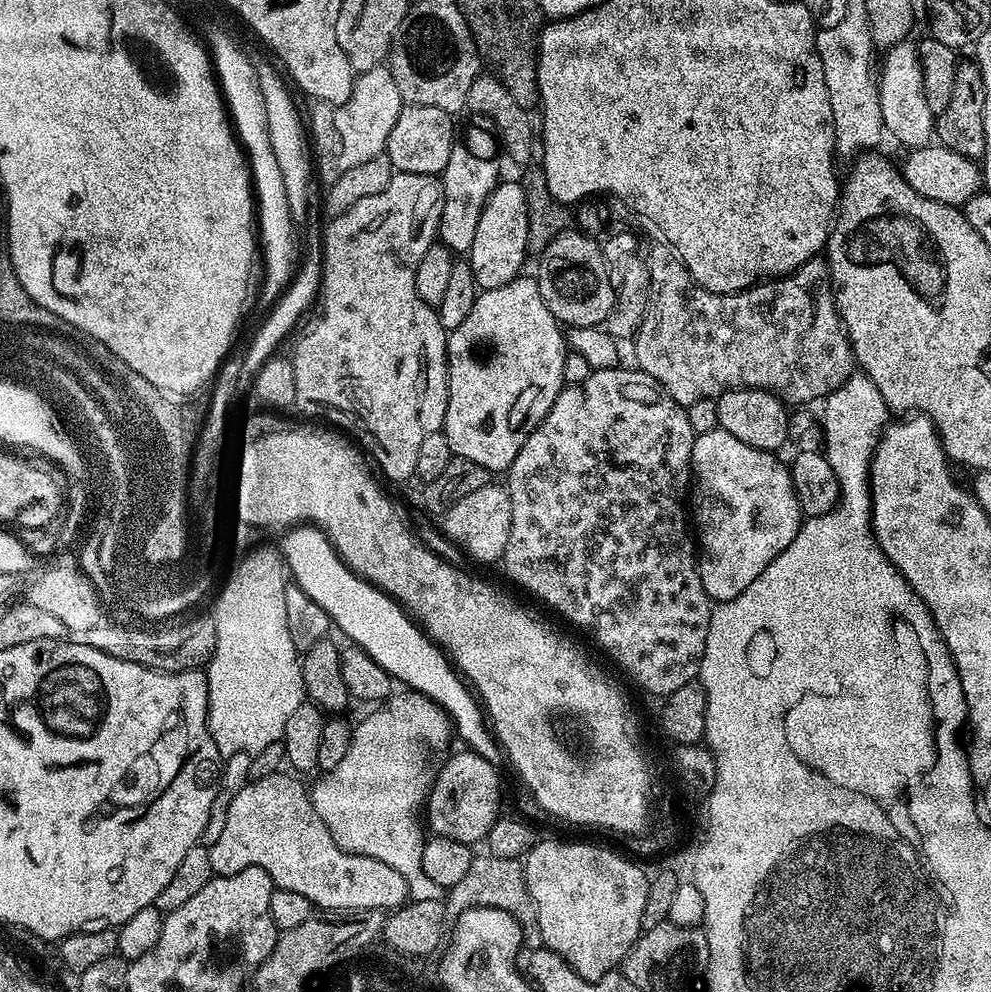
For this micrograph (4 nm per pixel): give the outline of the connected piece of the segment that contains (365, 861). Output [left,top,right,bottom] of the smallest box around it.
[207,770,409,912]

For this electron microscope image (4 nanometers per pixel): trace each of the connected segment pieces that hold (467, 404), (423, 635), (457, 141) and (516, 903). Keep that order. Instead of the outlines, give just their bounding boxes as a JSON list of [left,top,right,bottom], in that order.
[[442,274,565,474],[280,524,504,765],[438,118,502,254],[446,854,540,942]]

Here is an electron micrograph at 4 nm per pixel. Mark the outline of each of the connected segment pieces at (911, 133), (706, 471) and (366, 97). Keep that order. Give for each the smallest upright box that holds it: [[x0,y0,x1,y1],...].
[[878,42,934,149],[690,427,802,602],[310,66,405,185]]

